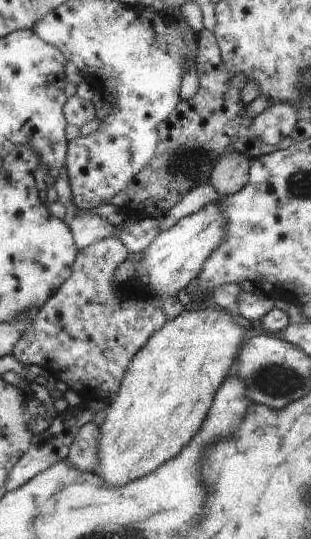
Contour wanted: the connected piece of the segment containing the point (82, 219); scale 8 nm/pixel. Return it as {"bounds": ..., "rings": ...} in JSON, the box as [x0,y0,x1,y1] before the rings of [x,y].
{"bounds":[69,210,116,250],"rings":[[[77,210],[74,220],[70,222],[69,230],[78,250],[116,234],[116,227],[108,224],[105,218],[101,218],[94,210]]]}

